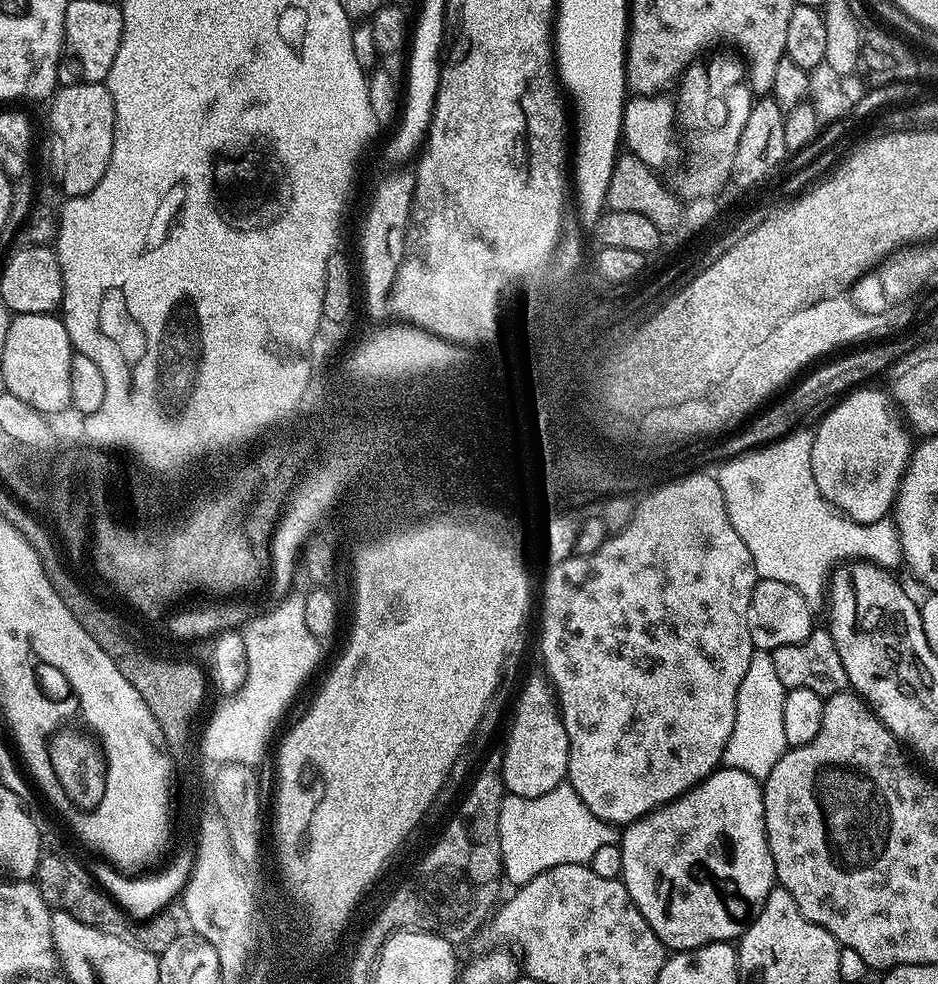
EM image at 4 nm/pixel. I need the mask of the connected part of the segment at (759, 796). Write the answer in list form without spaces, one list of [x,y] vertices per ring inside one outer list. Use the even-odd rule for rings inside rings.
[[[723,766],[717,768],[703,782],[694,785],[689,792],[679,796],[677,800],[671,800],[668,804],[663,804],[661,808],[647,812],[641,820],[635,820],[632,824],[627,825],[623,829],[619,845],[622,850],[622,879],[626,890],[638,906],[640,913],[646,918],[646,922],[650,922],[654,934],[658,934],[658,938],[668,950],[687,950],[701,948],[707,944],[739,941],[752,920],[758,918],[762,906],[766,906],[766,898],[776,884],[774,858],[770,854],[768,835],[764,829],[764,790],[761,781],[755,780],[742,770]]]

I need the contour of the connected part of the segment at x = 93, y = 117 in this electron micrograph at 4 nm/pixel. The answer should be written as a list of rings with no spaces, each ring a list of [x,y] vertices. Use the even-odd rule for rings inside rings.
[[[107,83],[66,84],[51,97],[48,108],[48,160],[52,163],[55,183],[65,197],[85,196],[102,182],[106,166],[110,166],[110,154],[114,150],[114,102],[110,98]]]

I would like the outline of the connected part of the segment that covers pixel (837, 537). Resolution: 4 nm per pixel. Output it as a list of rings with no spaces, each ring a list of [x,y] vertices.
[[[797,430],[788,433],[763,448],[741,452],[723,461],[718,479],[728,510],[728,517],[752,555],[759,579],[774,579],[786,582],[800,591],[809,602],[816,602],[826,592],[826,585],[834,569],[849,558],[861,558],[870,562],[877,559],[872,549],[873,525],[854,522],[843,512],[837,512],[824,497],[818,473],[810,466],[814,450],[814,435],[811,431]]]

